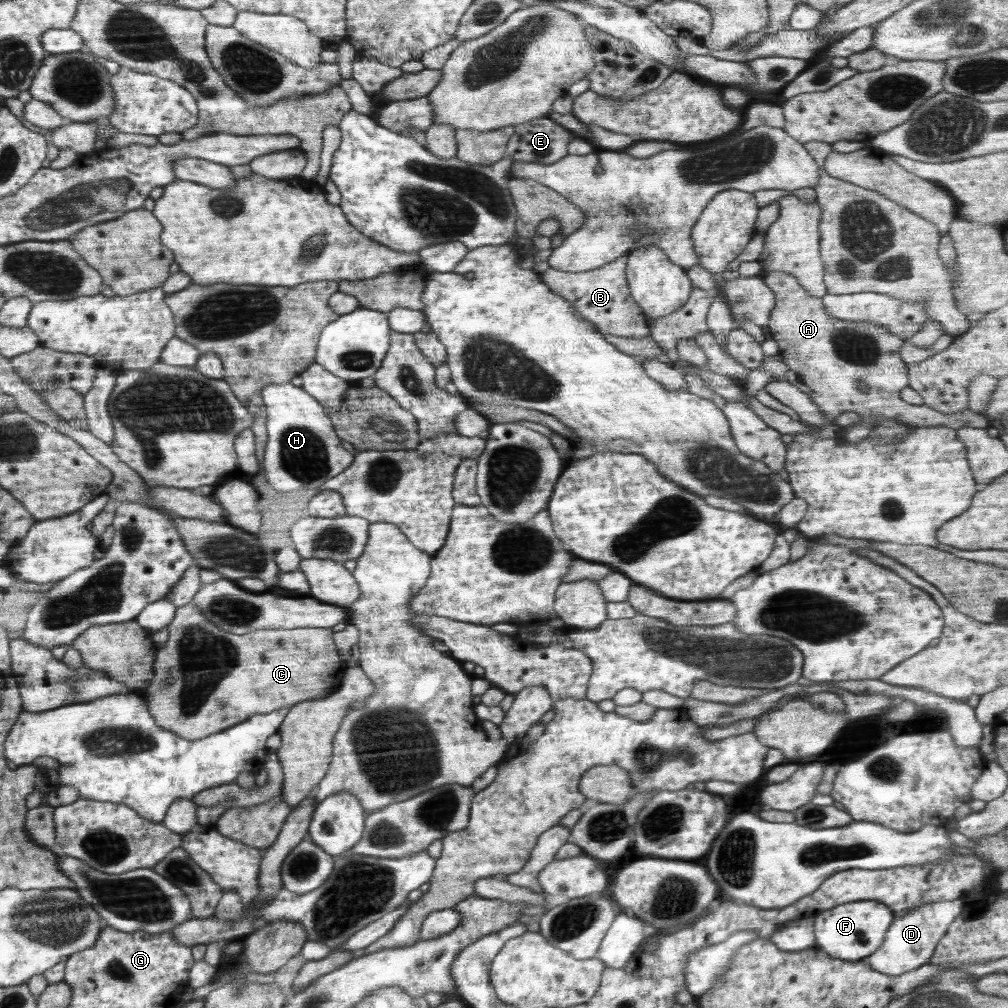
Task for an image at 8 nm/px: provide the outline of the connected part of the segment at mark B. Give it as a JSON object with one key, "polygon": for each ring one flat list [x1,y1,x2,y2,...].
{"polygon":[[627,255,618,256,611,264,587,272,565,272,548,268,540,278,554,294,566,298,576,306,578,313,593,323,600,334,612,334,621,338,643,338,649,335,645,314,630,294,627,275]]}

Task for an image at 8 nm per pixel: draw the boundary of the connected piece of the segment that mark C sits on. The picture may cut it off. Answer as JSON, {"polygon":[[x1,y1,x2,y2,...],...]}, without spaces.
{"polygon":[[188,602,177,608,176,616,166,629,169,636,156,651,152,682,139,694,148,703,149,714,158,728,174,732,189,742,218,734,252,716,292,708,320,694,335,693,347,668,345,660,336,650,331,628,263,628,236,636,208,622,198,606]]}

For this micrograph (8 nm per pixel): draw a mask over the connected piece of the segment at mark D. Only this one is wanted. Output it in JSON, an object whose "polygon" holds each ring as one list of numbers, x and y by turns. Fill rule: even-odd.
{"polygon":[[965,895,958,900,926,902,924,906,914,906,908,914,896,915,884,936,880,949,868,955,864,961,879,973,890,976,898,976,930,963,930,958,937,950,941,938,946,934,953,920,962,912,968,900]]}

